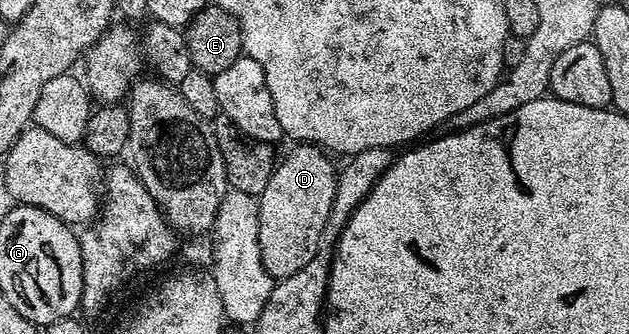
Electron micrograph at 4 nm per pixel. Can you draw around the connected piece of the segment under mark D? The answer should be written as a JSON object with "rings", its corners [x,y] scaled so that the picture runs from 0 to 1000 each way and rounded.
{"rings":[[[477,428],[452,479],[437,491],[432,527],[410,587],[410,737],[415,746],[415,790],[432,838],[444,841],[474,817],[480,793],[493,793],[502,763],[510,760],[509,725],[518,716],[521,653],[531,614],[534,575],[536,491],[528,491],[529,467],[517,443],[494,428]]]}

